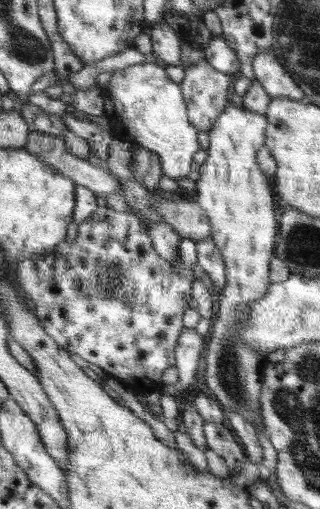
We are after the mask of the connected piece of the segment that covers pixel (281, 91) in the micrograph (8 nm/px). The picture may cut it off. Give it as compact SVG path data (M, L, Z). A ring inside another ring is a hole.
M272 49L260 51L253 60L255 78L262 84L270 97L288 97L293 100L302 100L304 92L296 85L292 76L281 65Z

